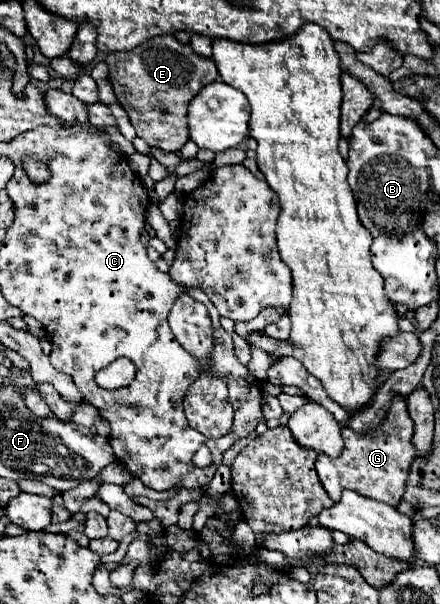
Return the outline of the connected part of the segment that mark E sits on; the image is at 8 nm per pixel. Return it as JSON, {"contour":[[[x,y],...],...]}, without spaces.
{"contour":[[[155,36],[131,52],[107,56],[109,82],[139,138],[151,148],[179,152],[187,136],[187,104],[205,86],[219,78],[213,60],[197,56],[191,46],[183,46],[175,36]]]}

